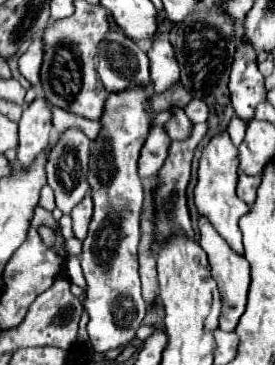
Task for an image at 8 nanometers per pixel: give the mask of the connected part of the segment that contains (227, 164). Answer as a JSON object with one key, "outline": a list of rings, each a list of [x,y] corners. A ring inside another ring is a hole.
{"outline":[[[227,131],[217,133],[205,147],[203,155],[199,159],[199,171],[197,171],[197,187],[195,187],[195,205],[199,213],[203,213],[209,223],[215,227],[215,231],[237,251],[243,253],[241,243],[241,231],[239,231],[239,217],[249,211],[249,205],[241,201],[235,193],[237,187],[237,147],[233,145]]]}

